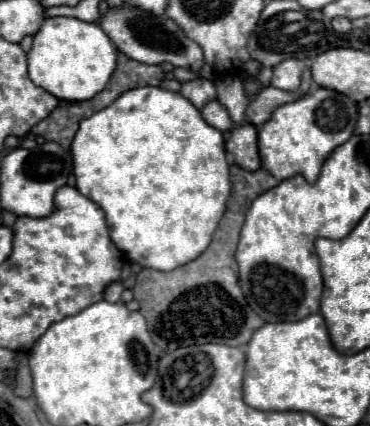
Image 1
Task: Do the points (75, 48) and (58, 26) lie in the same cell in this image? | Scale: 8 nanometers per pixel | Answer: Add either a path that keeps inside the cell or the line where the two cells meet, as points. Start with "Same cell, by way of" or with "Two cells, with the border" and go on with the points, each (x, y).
Same cell, by way of (70, 36)

